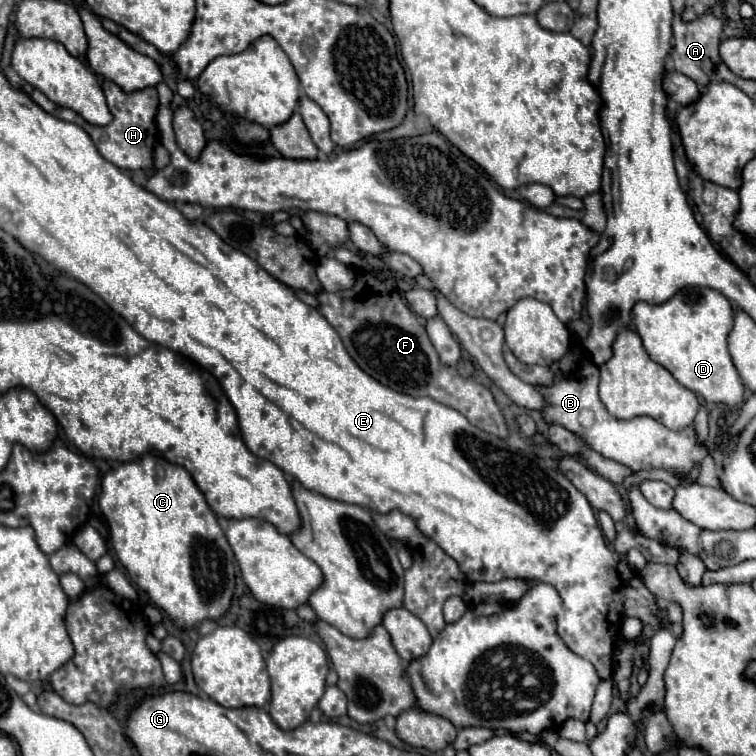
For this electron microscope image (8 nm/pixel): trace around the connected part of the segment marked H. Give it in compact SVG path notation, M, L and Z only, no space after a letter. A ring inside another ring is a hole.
M102 81L102 85L106 89L112 89L112 97L116 97L114 101L110 101L110 109L112 109L112 115L114 115L114 121L106 127L96 127L96 125L90 125L88 121L84 121L78 113L70 111L70 109L64 109L64 107L58 107L56 103L52 103L42 91L34 89L32 91L32 101L36 105L40 105L46 113L54 115L54 117L60 117L64 121L70 121L70 123L76 123L80 125L94 141L98 153L114 163L116 167L120 169L152 169L154 167L154 161L152 161L152 151L154 151L154 145L158 143L158 129L156 129L156 111L158 111L158 93L156 93L156 87L146 87L146 89L140 89L140 91L132 91L132 93L126 93L122 91L116 83L112 81ZM118 97L122 97L122 103L118 103Z

